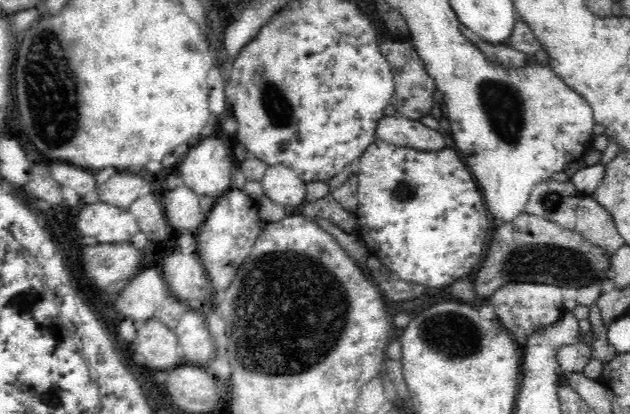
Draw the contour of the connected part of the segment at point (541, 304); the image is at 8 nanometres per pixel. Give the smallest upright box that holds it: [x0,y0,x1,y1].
[487,283,567,347]

